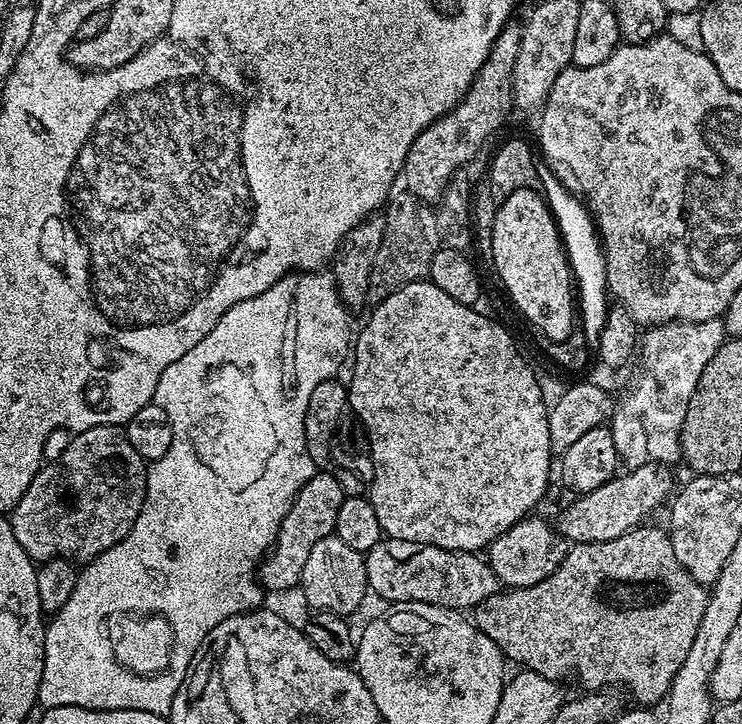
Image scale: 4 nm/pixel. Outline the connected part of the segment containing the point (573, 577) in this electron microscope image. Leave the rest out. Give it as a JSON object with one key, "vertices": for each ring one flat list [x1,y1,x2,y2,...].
{"vertices":[[641,526,638,528,633,528,631,532,627,532,626,534,622,534,618,538,610,538,610,542,590,542,589,544,572,544,569,547,568,553,566,554,566,558,562,558,562,562,560,563,560,568,558,570,554,570,554,574,550,574,550,578,546,578,542,582,538,582,534,586,530,586,529,588,513,588,511,590,501,590,499,592,495,592,493,596,490,598,486,598,486,602,482,602,476,608,471,609,470,619,473,624,476,625,478,630,482,630,482,634,486,634,486,638,490,638,490,642,494,642,494,646,498,646,498,650,512,663,512,660,519,666,521,669,527,670,529,672,537,672,538,674,542,674,548,680,555,680,557,682,564,682,564,679,567,676,573,676,574,679,577,680,578,683,581,684,581,689,584,690,616,690,616,687,619,684,628,684,628,692,630,695,636,699,635,703,640,706,656,706,652,704,656,704,665,699,668,694,668,687,672,684,672,679,674,678,674,674,678,674,678,670,682,666,682,662,686,662,686,654,690,654,690,646,694,646,694,634,698,634,698,624,702,622,702,614,706,614,706,602,708,601,708,593,709,589,698,583,692,575,686,570,686,566,682,566,682,562,678,562,677,556,674,554,674,546,672,545,672,537,669,535,667,531,664,532,660,528,648,528,649,526]]}

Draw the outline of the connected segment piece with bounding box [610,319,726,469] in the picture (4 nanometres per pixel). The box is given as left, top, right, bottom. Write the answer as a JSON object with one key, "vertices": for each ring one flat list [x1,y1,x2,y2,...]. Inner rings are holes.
{"vertices":[[723,319,707,320,706,322,682,322,675,320,669,324,657,324,649,327,648,332,643,333,642,339,638,344,638,360,640,356,640,369,636,372,636,377,632,380,632,385,628,388,628,393,615,405,610,427,612,429,612,437,614,438,614,446,616,447,617,457,621,461,628,463,629,469,637,468,643,464,666,464,669,466,675,465,675,460,681,459,680,455,680,435,682,434,682,422,686,422,686,406,690,406,690,398,694,394,694,386,698,386,698,378,702,378,702,370,706,370,706,362,710,362,710,358,714,358,714,354,718,354,718,346,722,346,726,339]]}

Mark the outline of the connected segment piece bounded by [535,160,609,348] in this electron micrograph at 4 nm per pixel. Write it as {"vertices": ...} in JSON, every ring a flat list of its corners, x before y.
{"vertices":[[542,160,535,164,538,170,540,188,552,216,556,220,556,227,560,231,560,239,564,243,564,251,567,254,568,264,571,266,573,281,576,287,576,304,578,316,582,318,580,331,583,333,590,348,595,348,598,338,601,337,605,326,606,314,609,310,607,284,605,282,605,256,604,249,599,240,599,233,595,227,595,221,591,217,584,202,573,195,556,175,549,170,548,165]]}

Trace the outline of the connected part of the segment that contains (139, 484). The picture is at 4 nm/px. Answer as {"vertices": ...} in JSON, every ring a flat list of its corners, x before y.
{"vertices":[[99,424,85,432,75,433,56,461,45,463,40,473,26,486,26,494,12,507,10,519,18,546,26,550,33,562,46,560,70,560,87,562,98,554,110,550,134,526,146,498,148,464,134,450,132,441,123,427,115,424]]}

